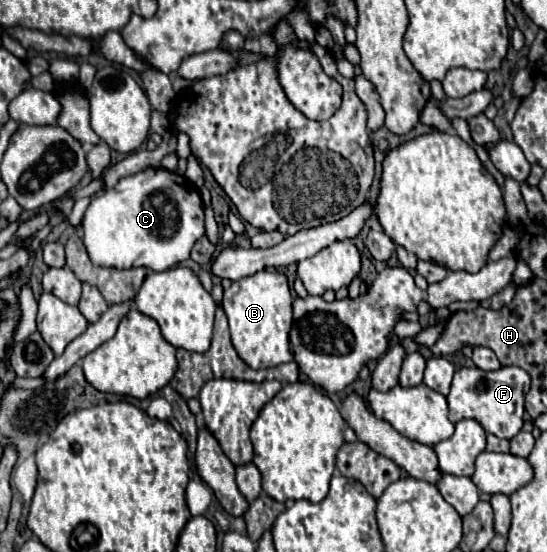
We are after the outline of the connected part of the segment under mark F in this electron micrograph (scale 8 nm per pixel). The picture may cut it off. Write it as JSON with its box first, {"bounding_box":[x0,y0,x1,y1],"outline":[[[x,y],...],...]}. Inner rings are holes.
{"bounding_box":[448,367,530,439],"outline":[[[460,367],[454,373],[454,381],[448,393],[450,421],[476,419],[486,433],[500,439],[512,439],[522,429],[524,415],[524,389],[530,387],[530,377],[520,367],[500,367],[496,371],[482,371],[478,367]]]}

